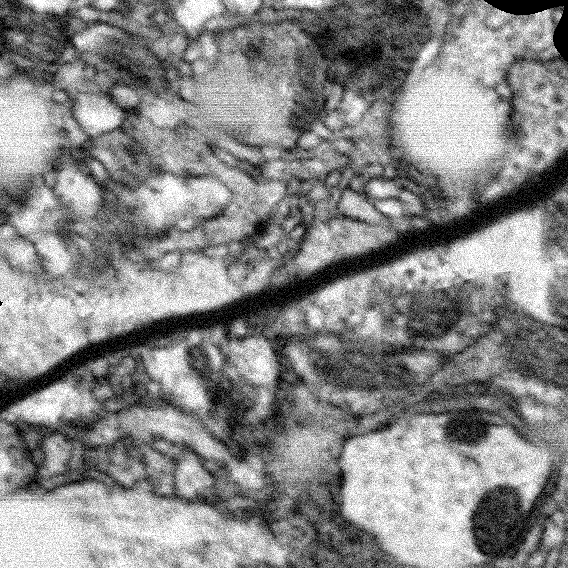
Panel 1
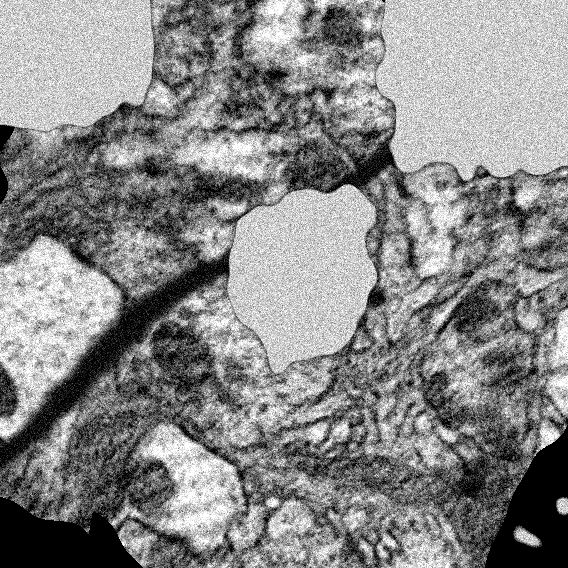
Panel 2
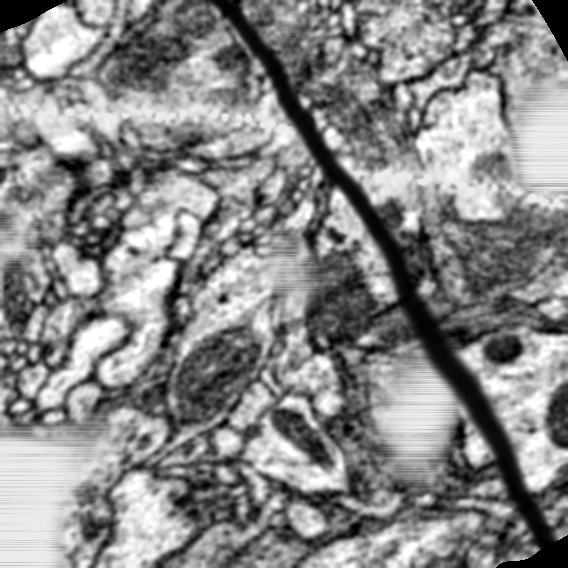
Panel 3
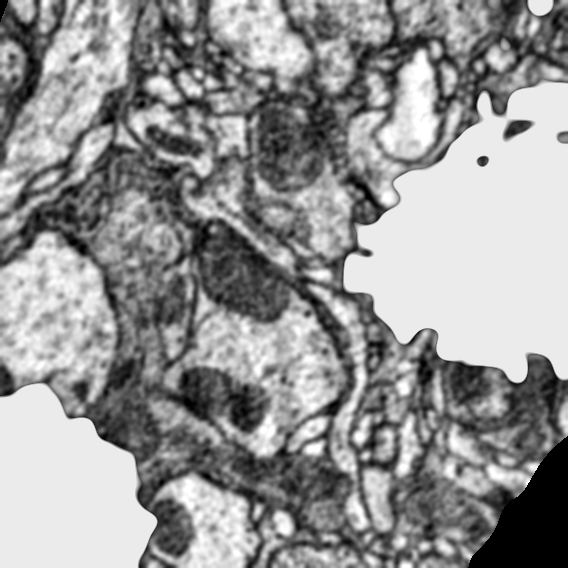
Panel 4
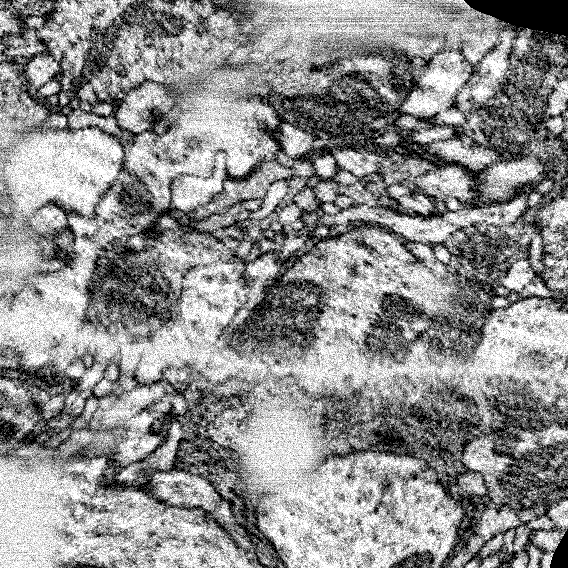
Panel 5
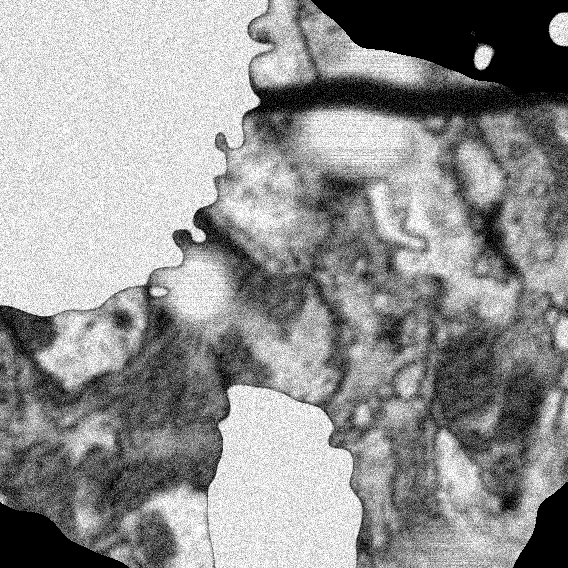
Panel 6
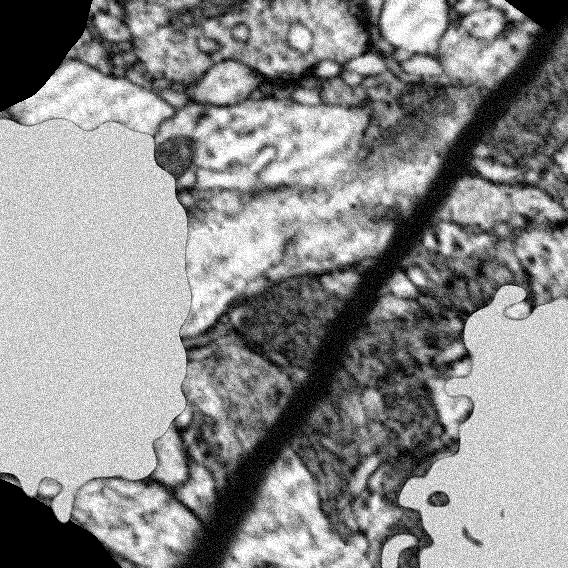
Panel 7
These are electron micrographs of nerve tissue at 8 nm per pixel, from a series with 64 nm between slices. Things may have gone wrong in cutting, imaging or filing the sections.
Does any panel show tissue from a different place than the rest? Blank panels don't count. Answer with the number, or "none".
none

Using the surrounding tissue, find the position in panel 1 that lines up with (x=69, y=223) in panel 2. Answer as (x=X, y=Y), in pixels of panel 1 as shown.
(x=323, y=498)

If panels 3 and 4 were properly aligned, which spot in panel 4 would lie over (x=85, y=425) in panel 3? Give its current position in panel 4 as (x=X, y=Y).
(x=375, y=75)

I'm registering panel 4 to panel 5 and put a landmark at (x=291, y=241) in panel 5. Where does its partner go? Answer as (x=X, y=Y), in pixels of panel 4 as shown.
(x=333, y=307)

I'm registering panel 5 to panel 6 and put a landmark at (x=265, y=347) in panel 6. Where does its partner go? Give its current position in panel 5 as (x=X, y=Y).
(x=363, y=305)

